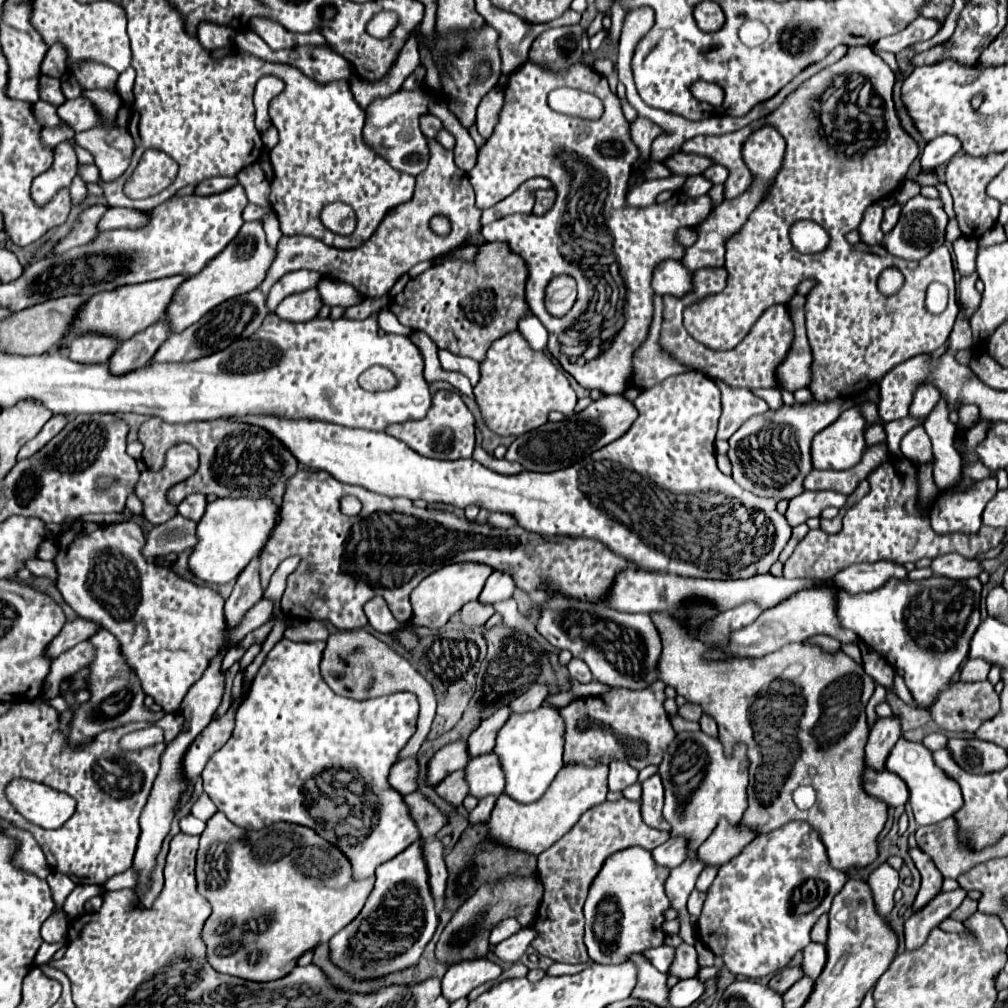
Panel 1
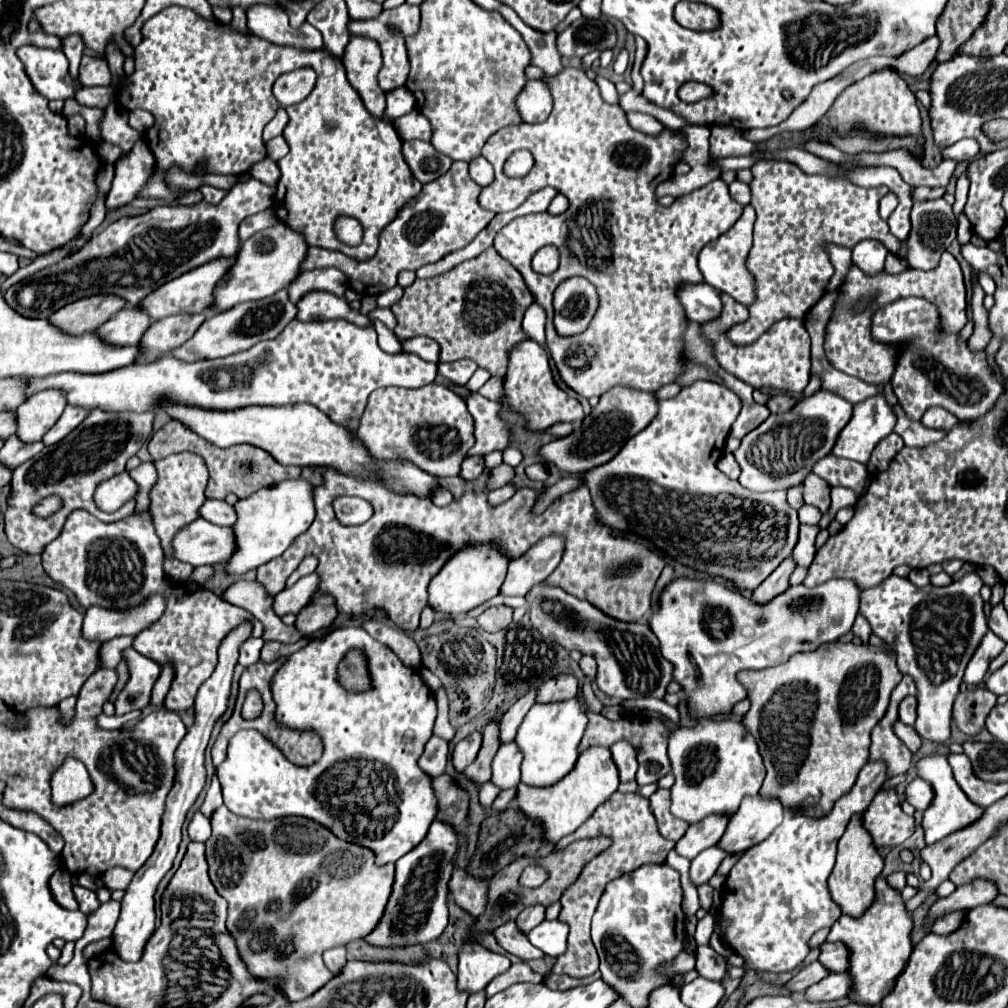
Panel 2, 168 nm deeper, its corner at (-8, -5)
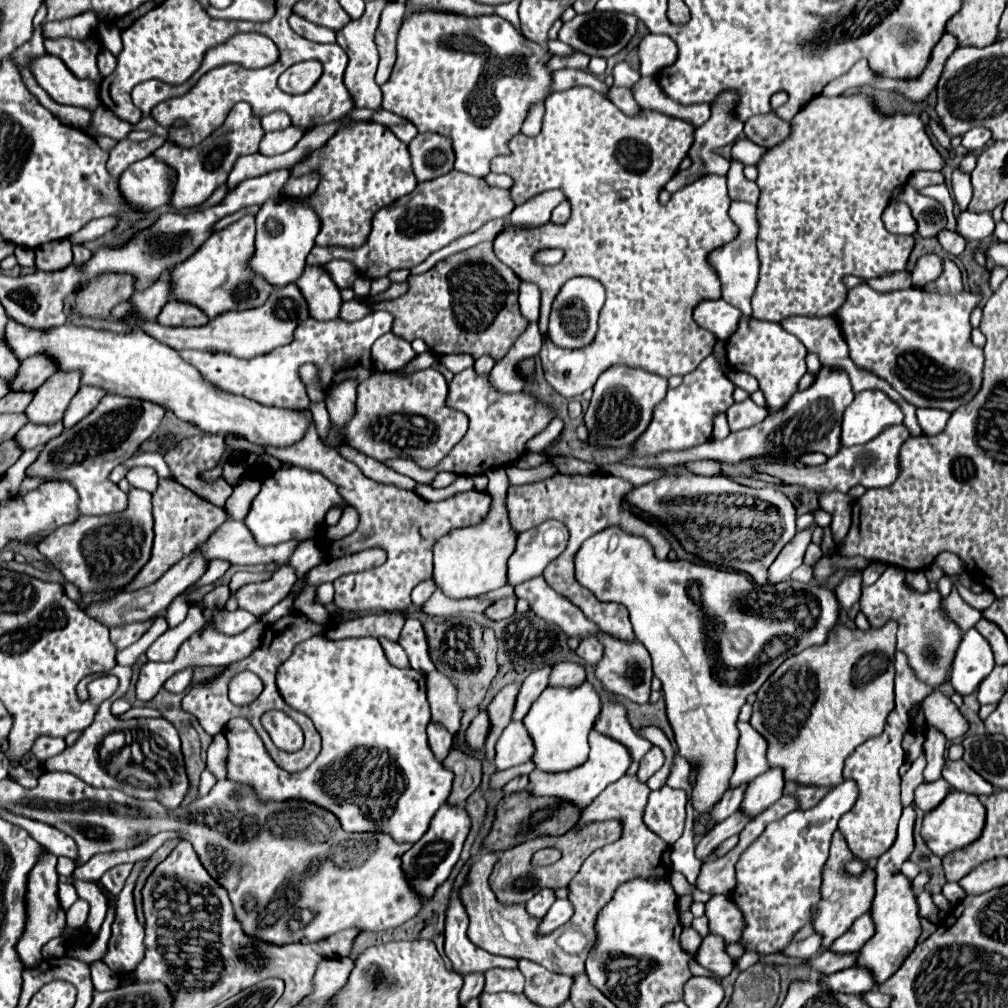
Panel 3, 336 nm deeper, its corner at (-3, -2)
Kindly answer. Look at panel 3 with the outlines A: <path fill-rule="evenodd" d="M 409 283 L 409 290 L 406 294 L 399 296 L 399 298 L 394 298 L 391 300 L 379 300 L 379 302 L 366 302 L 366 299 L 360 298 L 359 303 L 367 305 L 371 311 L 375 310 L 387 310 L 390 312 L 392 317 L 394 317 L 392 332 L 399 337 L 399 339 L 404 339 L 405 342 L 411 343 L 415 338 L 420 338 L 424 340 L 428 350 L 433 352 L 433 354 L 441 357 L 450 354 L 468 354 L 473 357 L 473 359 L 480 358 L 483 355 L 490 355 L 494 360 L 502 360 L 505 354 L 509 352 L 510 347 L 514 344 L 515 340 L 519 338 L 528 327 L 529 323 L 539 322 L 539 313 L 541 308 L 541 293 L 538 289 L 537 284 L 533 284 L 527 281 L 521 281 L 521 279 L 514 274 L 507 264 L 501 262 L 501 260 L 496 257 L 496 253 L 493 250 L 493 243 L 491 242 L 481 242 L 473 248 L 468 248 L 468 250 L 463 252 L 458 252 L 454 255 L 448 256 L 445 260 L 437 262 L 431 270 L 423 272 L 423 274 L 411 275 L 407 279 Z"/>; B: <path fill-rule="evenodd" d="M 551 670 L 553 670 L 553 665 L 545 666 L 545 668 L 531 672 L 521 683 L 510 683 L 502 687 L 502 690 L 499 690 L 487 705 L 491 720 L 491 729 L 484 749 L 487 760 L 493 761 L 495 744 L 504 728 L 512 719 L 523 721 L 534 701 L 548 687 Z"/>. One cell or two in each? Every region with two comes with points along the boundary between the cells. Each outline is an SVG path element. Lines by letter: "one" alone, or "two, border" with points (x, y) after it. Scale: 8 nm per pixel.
A: two, border (521, 281), (518, 286), (518, 307), (520, 313), (529, 322)
B: two, border (521, 683), (514, 700), (513, 718)

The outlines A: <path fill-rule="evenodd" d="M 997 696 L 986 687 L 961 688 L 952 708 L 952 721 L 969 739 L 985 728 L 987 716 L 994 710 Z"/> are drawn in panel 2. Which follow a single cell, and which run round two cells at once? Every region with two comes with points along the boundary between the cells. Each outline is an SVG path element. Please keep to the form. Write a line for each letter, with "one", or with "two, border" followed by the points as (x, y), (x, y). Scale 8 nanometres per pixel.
A: one

